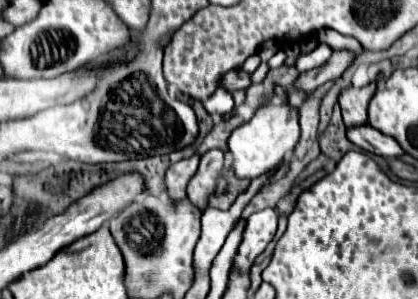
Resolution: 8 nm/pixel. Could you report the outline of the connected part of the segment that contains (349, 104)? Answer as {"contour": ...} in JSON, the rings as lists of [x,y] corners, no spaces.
{"contour":[[[375,82],[363,86],[363,88],[347,86],[345,90],[341,90],[339,106],[341,106],[347,128],[367,124],[367,106],[369,106],[373,92],[375,92]]]}

